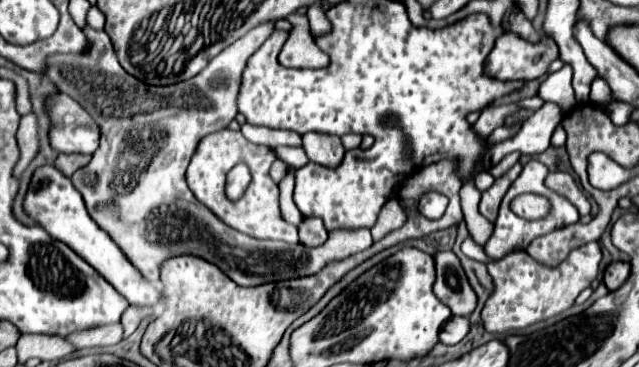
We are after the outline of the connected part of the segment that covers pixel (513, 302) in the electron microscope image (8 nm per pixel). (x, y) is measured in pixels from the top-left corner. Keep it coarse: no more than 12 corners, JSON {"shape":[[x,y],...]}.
{"shape":[[601,245],[545,267],[525,251],[489,263],[487,331],[569,309],[597,279]]}

